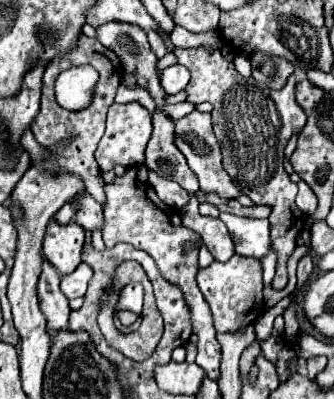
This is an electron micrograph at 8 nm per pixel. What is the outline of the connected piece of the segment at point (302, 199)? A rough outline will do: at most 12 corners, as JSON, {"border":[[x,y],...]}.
{"border":[[298,181],[296,205],[302,213],[312,215],[318,199],[314,191]]}

